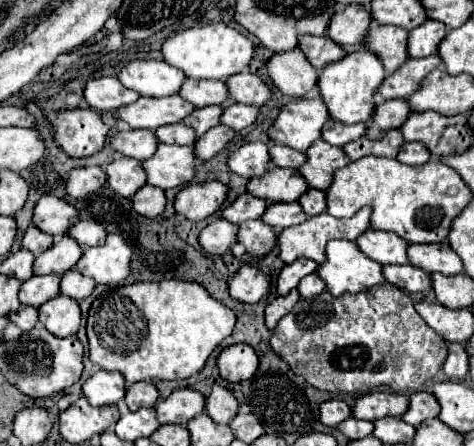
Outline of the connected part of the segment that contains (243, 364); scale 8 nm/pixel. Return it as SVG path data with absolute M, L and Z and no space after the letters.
M231 344L223 348L217 356L219 376L227 382L241 382L255 374L259 366L259 358L255 350L247 344Z

